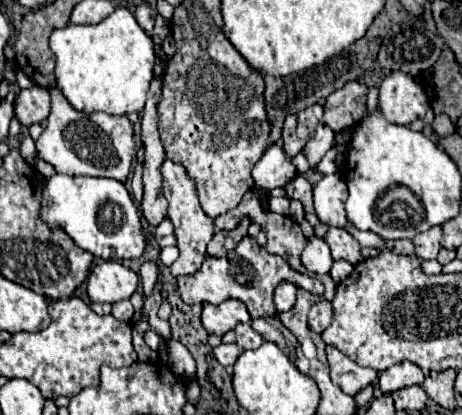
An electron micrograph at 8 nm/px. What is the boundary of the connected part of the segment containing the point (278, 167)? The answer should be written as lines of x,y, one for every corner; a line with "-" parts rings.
272,144
264,152
264,156
258,160
258,164
252,170
254,182
264,190
284,188
288,182
292,182
294,176
296,176
296,168
294,168
292,160
276,144

